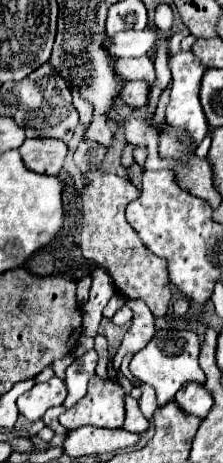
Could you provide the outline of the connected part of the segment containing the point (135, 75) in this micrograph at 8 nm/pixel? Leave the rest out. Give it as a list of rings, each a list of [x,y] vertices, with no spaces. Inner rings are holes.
[[[143,55],[137,59],[117,59],[115,73],[119,73],[127,81],[145,81],[149,87],[155,85],[157,73],[151,55]]]

